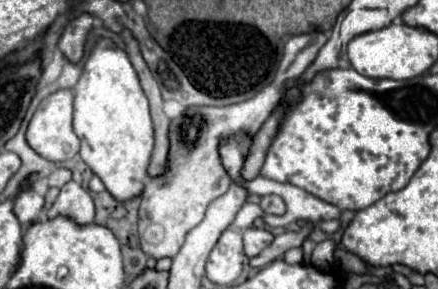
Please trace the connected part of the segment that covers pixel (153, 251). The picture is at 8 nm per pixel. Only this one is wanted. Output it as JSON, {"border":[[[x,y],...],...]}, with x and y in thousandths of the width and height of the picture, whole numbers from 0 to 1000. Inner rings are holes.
{"border":[[[710,111],[710,118],[683,118],[664,125],[651,152],[651,194],[637,221],[628,277],[600,304],[582,339],[527,360],[514,374],[491,367],[463,367],[463,374],[427,374],[413,401],[390,415],[386,443],[386,595],[368,616],[336,616],[331,664],[322,678],[322,720],[317,720],[317,830],[322,865],[354,893],[400,893],[413,865],[422,817],[432,796],[441,796],[468,747],[468,720],[500,678],[509,678],[523,644],[527,616],[514,595],[514,581],[500,561],[495,540],[495,491],[505,471],[532,471],[537,457],[555,450],[568,464],[582,464],[600,422],[623,388],[651,277],[687,263],[724,201],[728,173],[747,145],[742,111]]]}

